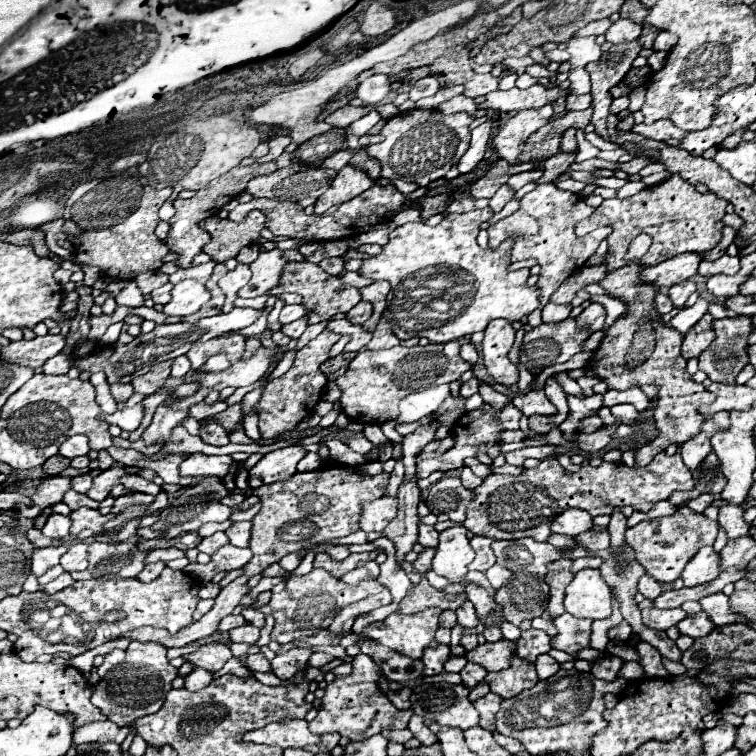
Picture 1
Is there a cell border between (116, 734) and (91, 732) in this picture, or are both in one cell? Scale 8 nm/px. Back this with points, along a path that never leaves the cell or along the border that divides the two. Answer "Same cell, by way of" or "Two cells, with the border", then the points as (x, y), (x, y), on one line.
Same cell, by way of (104, 732)

